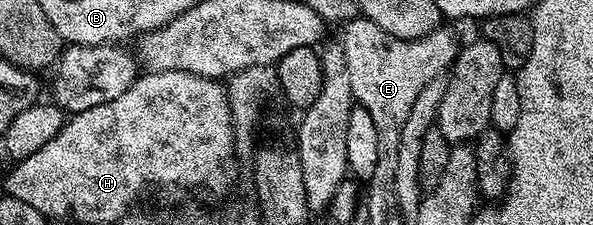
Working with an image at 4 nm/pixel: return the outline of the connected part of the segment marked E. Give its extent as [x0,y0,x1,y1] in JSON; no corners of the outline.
[342,23,462,166]

